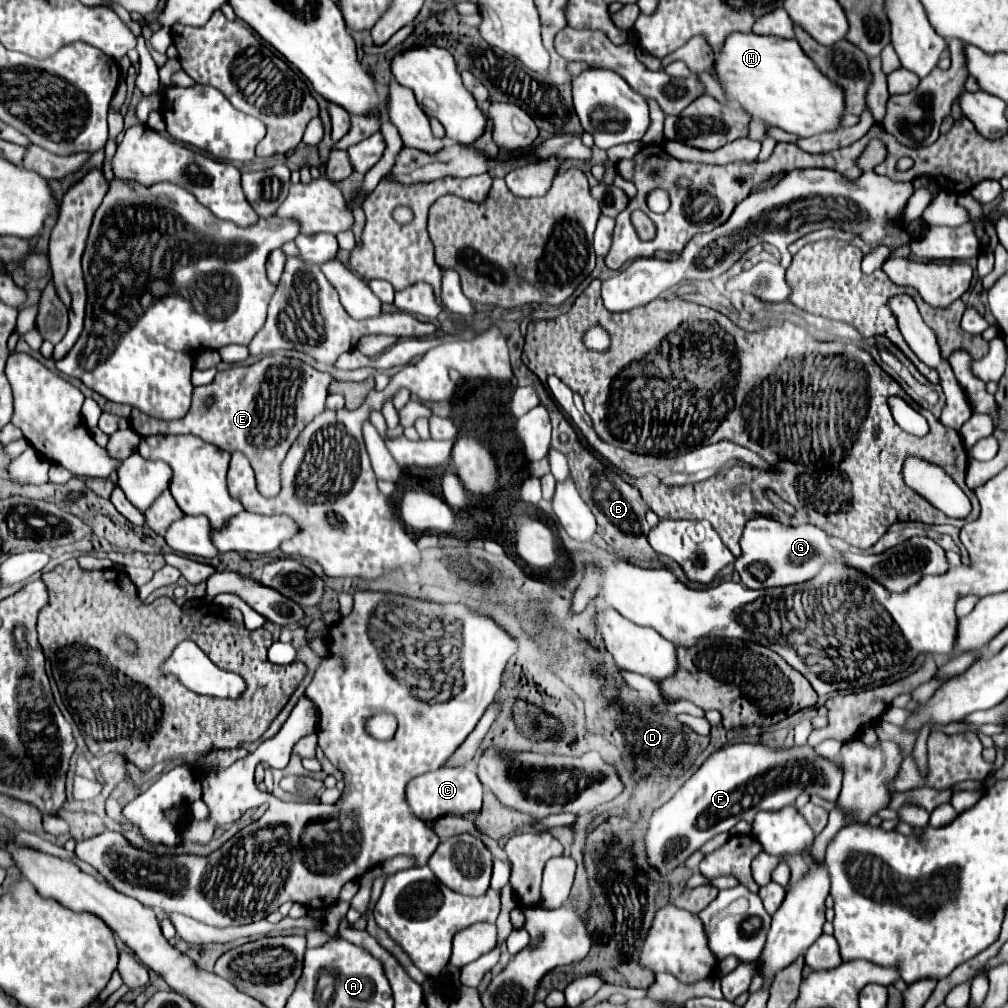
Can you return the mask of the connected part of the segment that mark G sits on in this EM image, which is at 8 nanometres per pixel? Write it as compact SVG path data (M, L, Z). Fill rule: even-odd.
M755 517L747 521L741 535L741 551L741 557L735 561L735 571L749 589L803 583L815 577L821 565L835 555L829 537L819 527L787 527L771 517Z

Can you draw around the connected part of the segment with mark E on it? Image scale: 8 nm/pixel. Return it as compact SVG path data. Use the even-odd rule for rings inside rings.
M269 355L247 367L229 367L219 371L209 385L195 387L191 409L183 419L159 421L139 409L133 409L131 427L143 437L159 433L193 433L227 453L241 451L255 469L257 489L263 495L273 497L281 489L279 465L305 425L325 409L329 383L331 377L327 373L313 369L307 363L281 355ZM207 395L215 399L211 407L203 407Z

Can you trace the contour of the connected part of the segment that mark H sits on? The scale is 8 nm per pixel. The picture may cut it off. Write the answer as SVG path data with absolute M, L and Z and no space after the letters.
M735 31L721 45L713 63L713 73L727 103L737 101L751 119L759 119L799 137L835 131L845 111L843 89L813 65L795 39Z

